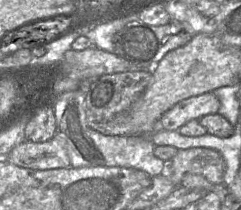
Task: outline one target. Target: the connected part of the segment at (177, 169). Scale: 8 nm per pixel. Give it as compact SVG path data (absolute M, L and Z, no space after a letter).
M195 147L180 149L170 160L164 161L161 175L172 184L181 186L185 174L205 177L212 185L224 183L225 162L222 155L210 148Z

